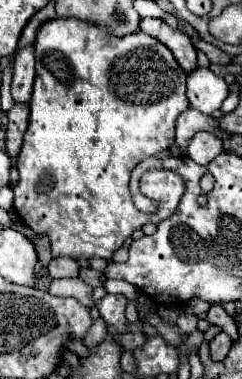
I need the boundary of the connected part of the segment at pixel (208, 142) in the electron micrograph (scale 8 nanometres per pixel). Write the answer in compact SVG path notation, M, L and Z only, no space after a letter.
M200 131L200 133L196 133L192 139L190 139L190 143L188 143L188 147L186 147L186 155L194 161L194 163L198 163L198 165L202 165L202 167L206 167L216 155L220 155L224 149L222 149L222 137L218 137L218 135L212 135L212 133L206 133L206 131Z

